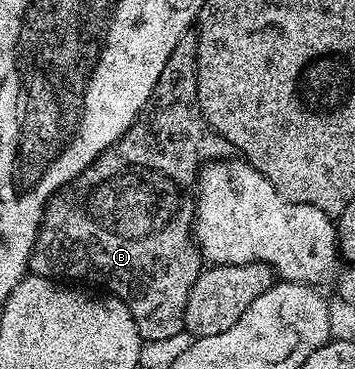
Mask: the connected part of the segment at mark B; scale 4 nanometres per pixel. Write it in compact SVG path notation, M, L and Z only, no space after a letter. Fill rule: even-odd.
M189 32L181 34L174 52L166 60L166 68L162 68L162 76L158 76L158 84L152 90L150 100L144 106L144 111L136 118L127 132L110 148L106 148L85 168L79 176L68 183L64 189L59 190L53 198L48 200L44 207L44 219L40 222L40 231L36 236L36 246L32 249L32 259L28 261L31 273L53 280L72 280L68 278L85 278L88 282L97 282L105 286L107 293L113 298L121 298L130 308L130 316L134 316L134 324L138 328L141 339L148 342L168 342L176 338L184 330L184 313L186 300L190 296L190 288L194 288L194 280L200 275L202 259L200 251L194 241L194 219L196 217L196 175L202 159L215 160L223 158L229 153L230 147L225 138L220 137L204 118L204 113L197 104L198 92L196 91L196 36Z

